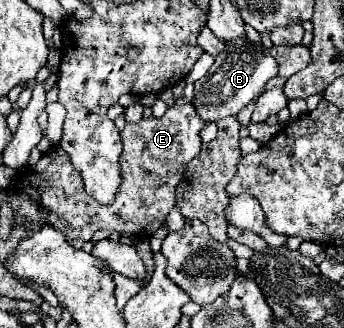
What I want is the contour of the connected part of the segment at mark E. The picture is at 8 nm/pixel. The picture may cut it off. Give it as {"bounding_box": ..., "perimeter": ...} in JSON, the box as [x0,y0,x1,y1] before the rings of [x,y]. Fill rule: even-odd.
{"bounding_box":[16,98,206,248],"perimeter":[[[176,98],[174,106],[168,108],[162,118],[152,116],[136,124],[128,122],[122,130],[122,184],[110,206],[104,206],[88,196],[80,172],[72,168],[72,160],[68,160],[60,146],[50,148],[34,168],[24,170],[16,188],[26,192],[36,204],[50,210],[48,224],[60,230],[74,248],[82,248],[82,244],[88,242],[98,230],[152,236],[176,204],[176,186],[184,176],[184,166],[200,152],[200,130],[204,126],[206,122],[200,120],[196,108],[184,98]]]}

